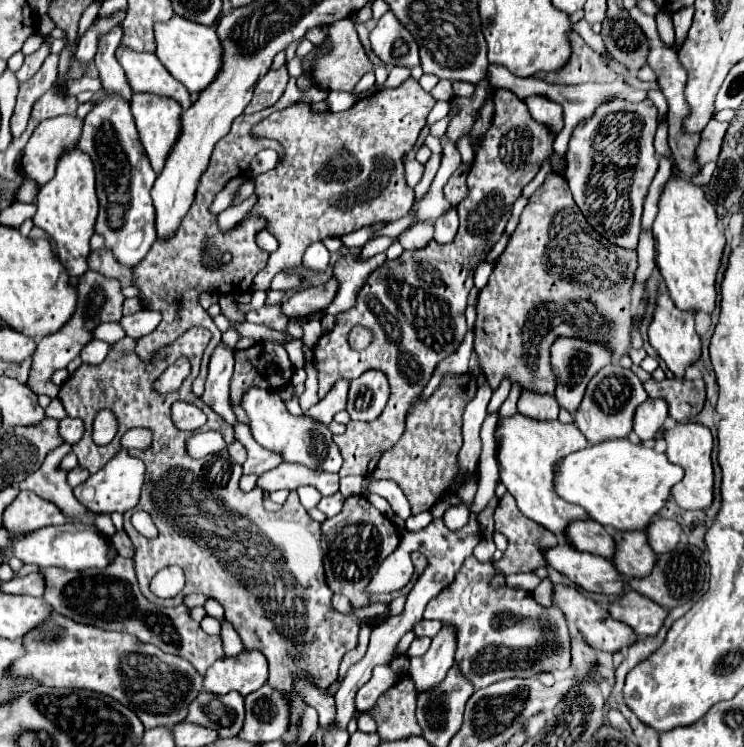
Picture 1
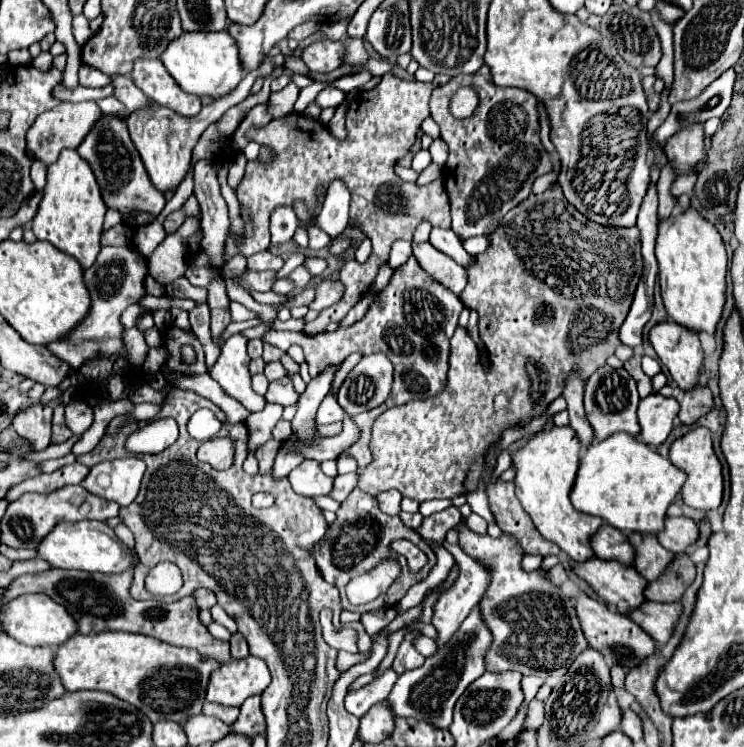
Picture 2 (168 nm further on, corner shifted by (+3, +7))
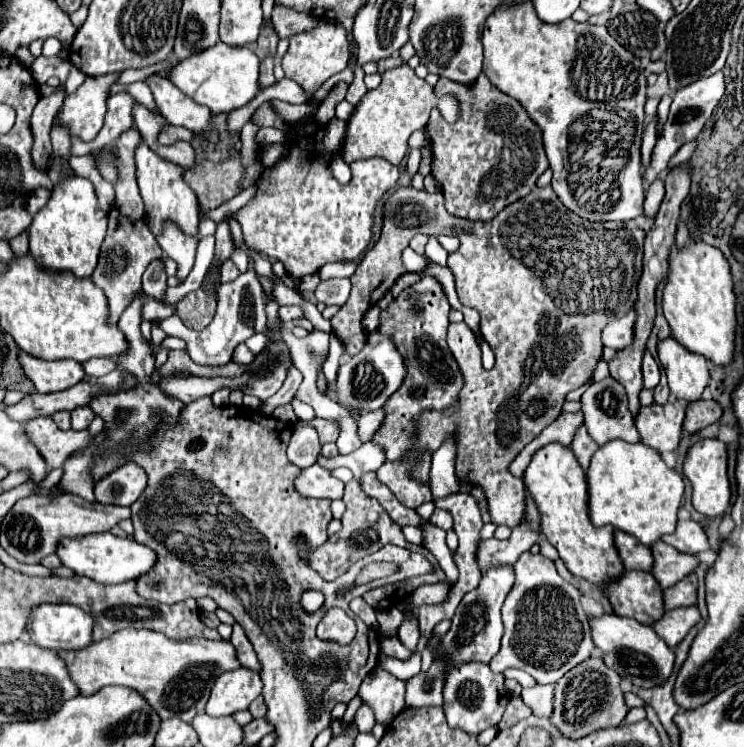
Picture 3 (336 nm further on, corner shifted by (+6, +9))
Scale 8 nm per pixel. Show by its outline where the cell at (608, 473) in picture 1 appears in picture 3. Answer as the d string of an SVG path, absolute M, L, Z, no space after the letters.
M612 440L600 446L586 470L588 480L588 516L594 526L612 524L614 528L636 536L642 544L654 544L662 534L672 534L676 528L676 512L682 504L684 480L664 464L654 448L642 442L630 444Z

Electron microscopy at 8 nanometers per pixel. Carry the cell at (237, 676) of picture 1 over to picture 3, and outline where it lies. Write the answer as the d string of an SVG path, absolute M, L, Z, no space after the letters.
M240 666L234 672L226 672L218 676L206 704L206 714L230 716L238 710L246 710L250 702L260 694L262 694L260 674Z

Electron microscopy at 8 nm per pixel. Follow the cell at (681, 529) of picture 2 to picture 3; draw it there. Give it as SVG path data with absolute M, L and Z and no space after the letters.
M678 520L676 530L672 534L662 536L662 540L670 546L674 546L680 552L686 554L696 554L700 550L708 550L708 540L702 530L702 526L694 520Z

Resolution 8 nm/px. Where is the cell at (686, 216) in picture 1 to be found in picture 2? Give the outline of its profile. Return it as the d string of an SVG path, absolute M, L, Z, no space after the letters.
M689 208L687 212L681 212L677 216L671 216L665 222L659 222L655 254L659 260L661 298L663 298L667 316L691 332L707 332L713 336L717 330L717 324L721 320L725 300L727 300L727 296L725 296L725 292L727 292L727 282L725 282L727 252L725 252L723 240L719 236L719 232L715 230L715 226L711 222L707 222L705 218L701 218L701 214L697 214L695 208Z

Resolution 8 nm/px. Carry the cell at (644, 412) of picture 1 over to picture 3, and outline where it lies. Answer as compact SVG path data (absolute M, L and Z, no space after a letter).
M650 404L642 406L636 416L636 428L646 446L656 448L658 452L674 450L680 442L680 430L684 420L686 404Z

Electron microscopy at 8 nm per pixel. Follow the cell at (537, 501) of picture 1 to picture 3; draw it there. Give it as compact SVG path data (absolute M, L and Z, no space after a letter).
M558 442L542 446L532 456L532 462L524 472L524 486L540 512L542 534L558 550L566 568L574 576L586 578L602 588L604 582L610 582L624 572L620 556L614 548L614 528L596 530L588 518L586 474L578 460L574 460L574 452L568 446Z

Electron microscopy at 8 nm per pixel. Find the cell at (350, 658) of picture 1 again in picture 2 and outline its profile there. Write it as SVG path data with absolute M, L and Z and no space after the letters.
M325 608L321 610L321 628L323 628L323 638L325 642L335 648L335 650L347 650L351 654L357 654L357 632L355 630L349 630L349 628L341 628L339 632L333 628L333 622L331 622L331 616L333 616L333 610L331 608Z

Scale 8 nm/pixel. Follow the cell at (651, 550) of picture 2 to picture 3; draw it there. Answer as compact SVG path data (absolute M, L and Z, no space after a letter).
M662 540L654 542L650 548L654 556L654 564L650 572L662 588L674 586L678 580L682 580L682 576L690 574L698 566L698 560L694 556L678 552L676 548L664 544Z

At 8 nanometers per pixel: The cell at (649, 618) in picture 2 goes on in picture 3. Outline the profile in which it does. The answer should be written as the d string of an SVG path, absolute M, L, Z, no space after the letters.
M696 606L676 608L676 610L666 610L662 618L652 624L652 628L668 644L668 648L674 648L698 620L700 612Z

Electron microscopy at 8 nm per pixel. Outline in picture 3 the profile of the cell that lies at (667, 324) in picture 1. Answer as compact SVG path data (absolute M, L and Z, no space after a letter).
M672 336L658 342L658 358L668 376L670 392L678 400L698 400L708 382L708 360L686 352Z

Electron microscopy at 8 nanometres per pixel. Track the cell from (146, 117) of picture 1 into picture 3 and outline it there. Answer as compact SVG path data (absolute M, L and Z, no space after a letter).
M144 140L138 144L136 180L138 180L138 188L144 200L144 208L146 208L146 224L154 236L160 234L164 220L176 222L186 234L196 234L196 226L200 222L198 198L194 196L194 190L186 184L186 180L182 180L182 176L184 176L184 170L178 164L160 158L156 152L152 152L152 148Z

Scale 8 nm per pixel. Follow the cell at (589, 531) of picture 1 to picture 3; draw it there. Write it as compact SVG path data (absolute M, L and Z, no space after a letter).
M616 530L614 532L614 544L618 548L618 556L624 564L624 570L650 570L652 566L652 550L644 544L640 544L638 540L634 540L634 536Z

